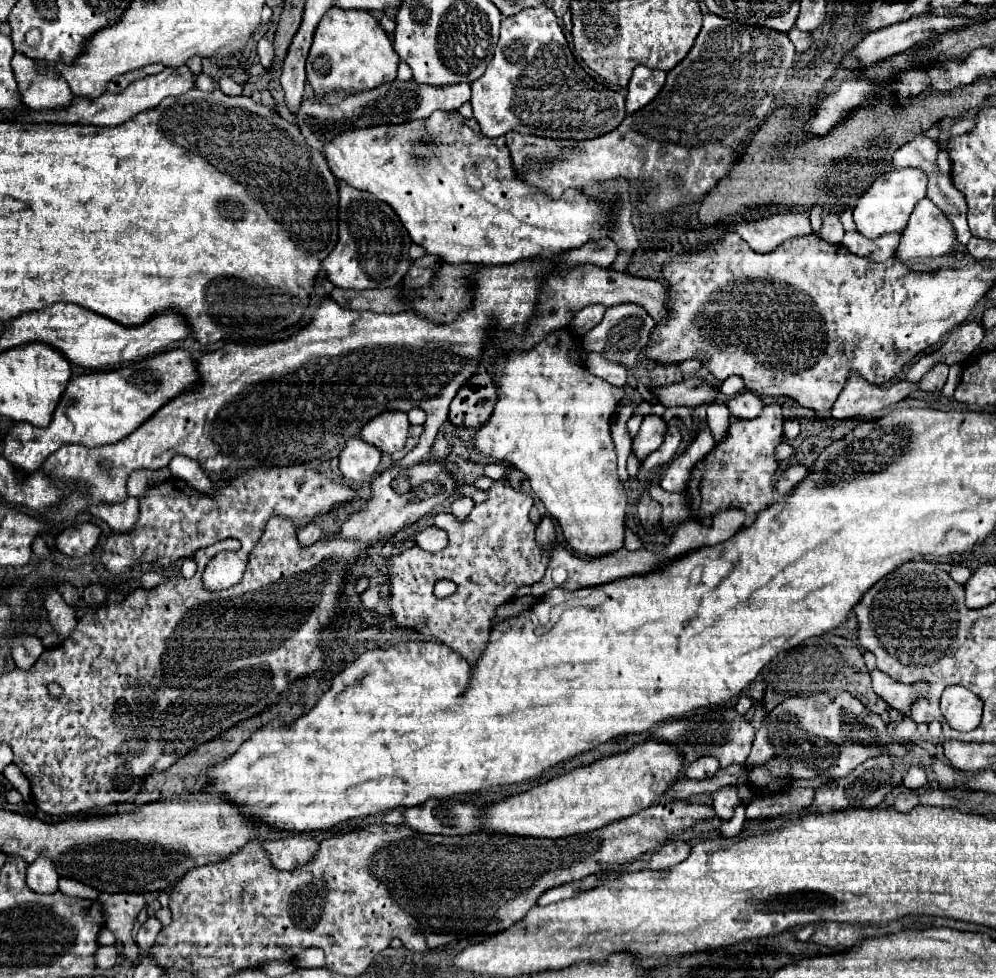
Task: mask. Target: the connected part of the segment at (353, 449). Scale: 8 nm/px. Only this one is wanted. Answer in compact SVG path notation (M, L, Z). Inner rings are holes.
M352 438L346 442L344 450L340 452L340 470L344 478L352 484L370 480L378 472L380 464L380 450L372 444L362 442L360 438Z

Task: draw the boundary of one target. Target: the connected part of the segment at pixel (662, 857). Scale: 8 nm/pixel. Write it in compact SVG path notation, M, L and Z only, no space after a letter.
M670 840L658 852L652 854L648 868L652 868L652 870L672 868L674 864L680 864L682 860L686 860L686 856L690 854L690 848L692 846L686 840Z

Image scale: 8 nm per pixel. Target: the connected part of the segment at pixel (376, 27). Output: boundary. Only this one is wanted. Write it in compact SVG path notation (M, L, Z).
M332 6L322 16L314 32L312 48L306 60L306 78L318 98L340 90L354 94L392 82L396 78L398 62L400 58L394 52L388 34L370 12L342 10L338 6Z

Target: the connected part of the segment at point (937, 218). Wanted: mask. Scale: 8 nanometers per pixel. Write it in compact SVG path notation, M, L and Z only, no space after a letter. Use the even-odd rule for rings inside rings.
M922 198L910 220L906 230L902 232L902 240L898 246L898 258L936 258L944 254L952 254L956 250L954 226L942 212L938 212L936 204L930 198Z

